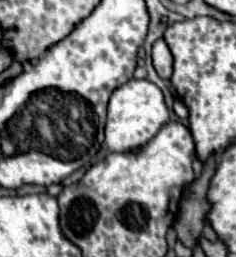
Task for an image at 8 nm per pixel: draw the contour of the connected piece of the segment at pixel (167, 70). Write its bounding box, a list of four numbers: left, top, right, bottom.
[153,39,173,79]

